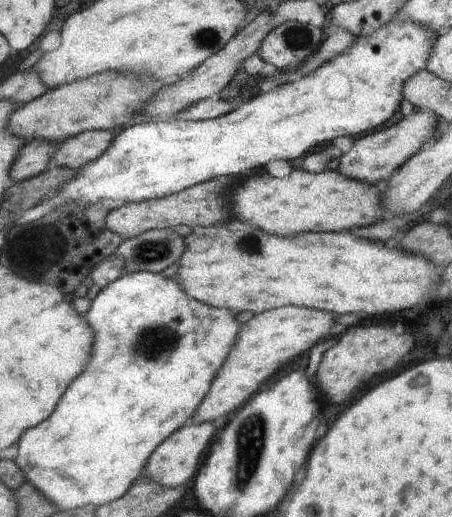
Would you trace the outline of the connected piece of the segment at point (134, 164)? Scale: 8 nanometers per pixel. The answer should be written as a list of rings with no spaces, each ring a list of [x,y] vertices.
[[[393,18],[370,34],[355,37],[354,42],[338,56],[292,77],[288,82],[271,84],[243,106],[218,118],[204,121],[172,118],[170,122],[131,124],[113,138],[109,151],[77,170],[75,178],[64,184],[53,198],[57,206],[68,201],[92,205],[103,199],[116,204],[156,199],[212,179],[229,177],[241,180],[248,170],[263,171],[270,160],[296,160],[316,144],[330,144],[339,136],[372,132],[399,110],[404,83],[427,68],[436,38],[435,32],[422,23]]]

